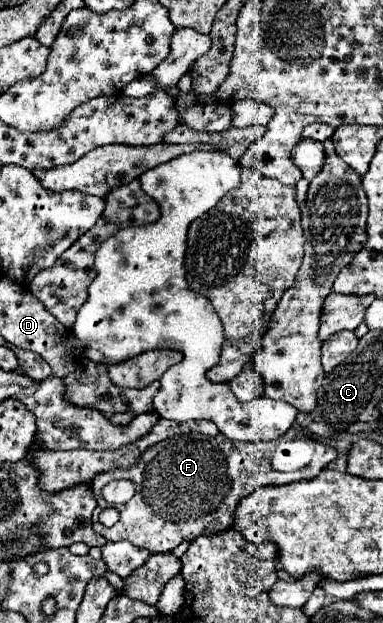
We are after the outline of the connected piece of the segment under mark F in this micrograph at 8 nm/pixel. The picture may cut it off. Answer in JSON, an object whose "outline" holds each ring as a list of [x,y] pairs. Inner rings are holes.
{"outline":[[[291,428],[279,440],[271,440],[271,442],[235,442],[235,440],[225,438],[223,434],[219,434],[215,438],[201,436],[197,440],[193,440],[189,434],[187,434],[187,438],[185,436],[167,438],[163,442],[157,442],[155,446],[147,448],[145,454],[141,456],[141,460],[135,466],[131,466],[129,470],[127,468],[125,470],[109,470],[109,472],[93,478],[91,488],[97,498],[97,508],[93,510],[93,530],[97,534],[101,534],[105,540],[113,540],[113,542],[129,540],[133,546],[145,548],[153,554],[155,552],[171,552],[185,538],[195,538],[195,536],[201,536],[203,532],[213,532],[213,530],[217,530],[217,532],[227,530],[233,524],[233,510],[235,510],[237,502],[243,496],[247,496],[249,492],[261,488],[261,486],[271,486],[271,484],[281,486],[281,484],[291,484],[291,482],[299,482],[299,480],[311,480],[337,456],[339,456],[339,452],[335,448],[331,448],[319,440],[313,440],[295,428]],[[115,478],[133,480],[137,486],[137,494],[127,504],[113,506],[119,510],[121,518],[111,528],[105,528],[97,520],[99,512],[109,506],[105,502],[101,490],[105,484],[109,484]]]}

